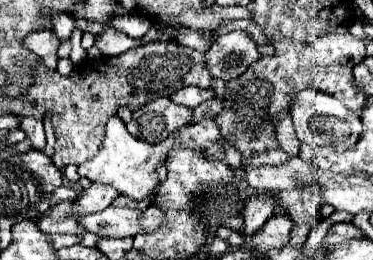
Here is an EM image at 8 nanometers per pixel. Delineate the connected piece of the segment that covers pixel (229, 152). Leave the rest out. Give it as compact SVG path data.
M204 118L196 124L184 126L180 130L180 136L182 136L182 144L188 148L204 150L210 156L224 160L230 168L242 166L242 154L234 148L226 148L224 136L220 134L220 128L216 126L214 118Z

